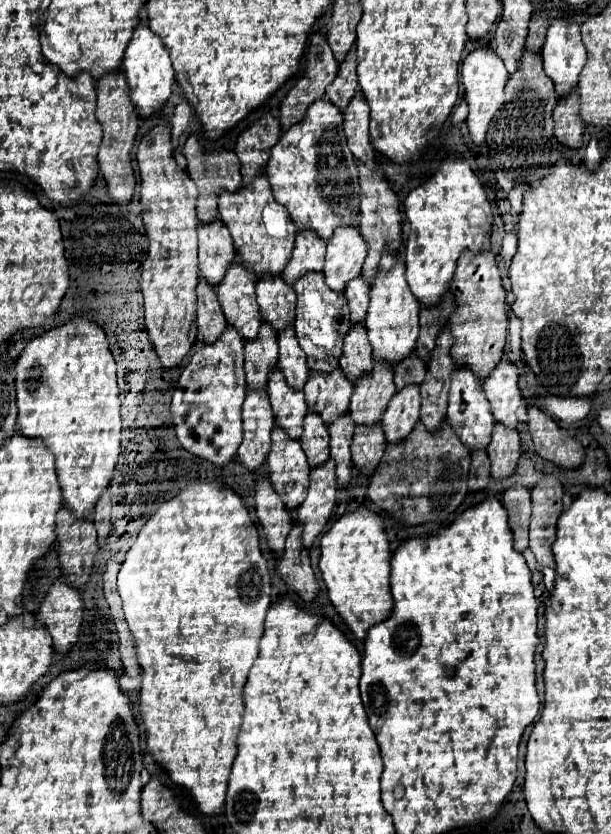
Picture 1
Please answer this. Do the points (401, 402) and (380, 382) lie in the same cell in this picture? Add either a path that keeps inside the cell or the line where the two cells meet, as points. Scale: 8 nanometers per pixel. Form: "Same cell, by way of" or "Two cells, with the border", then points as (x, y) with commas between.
Two cells, with the border (380, 424), (383, 414), (387, 411), (388, 405), (390, 404), (392, 397), (397, 392)

